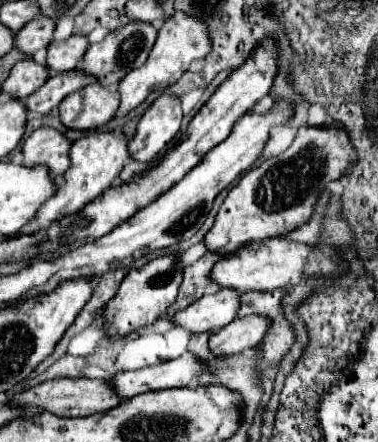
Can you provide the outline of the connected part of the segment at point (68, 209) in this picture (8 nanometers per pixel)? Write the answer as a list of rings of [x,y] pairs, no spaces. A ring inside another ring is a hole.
[[[122,130],[112,132],[92,132],[80,140],[76,140],[70,148],[70,168],[64,172],[64,180],[58,184],[58,194],[50,198],[36,214],[36,218],[20,230],[20,234],[34,234],[42,228],[46,228],[50,222],[60,220],[66,214],[78,212],[82,206],[92,202],[96,196],[100,196],[106,188],[112,186],[112,182],[118,178],[118,174],[124,168],[124,162],[130,158],[128,154],[128,136]]]

